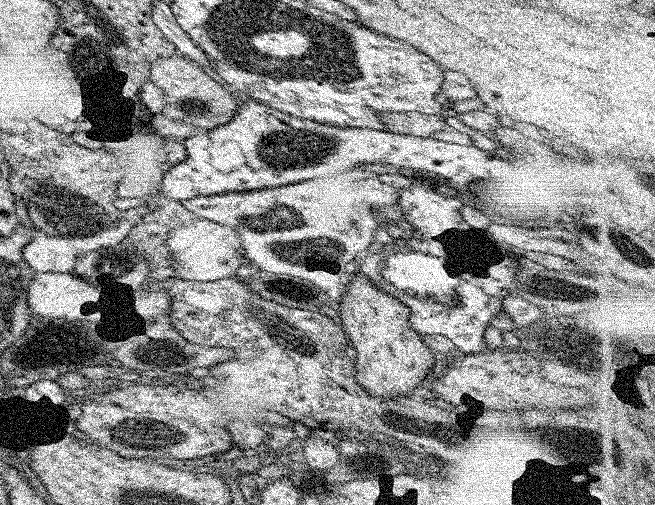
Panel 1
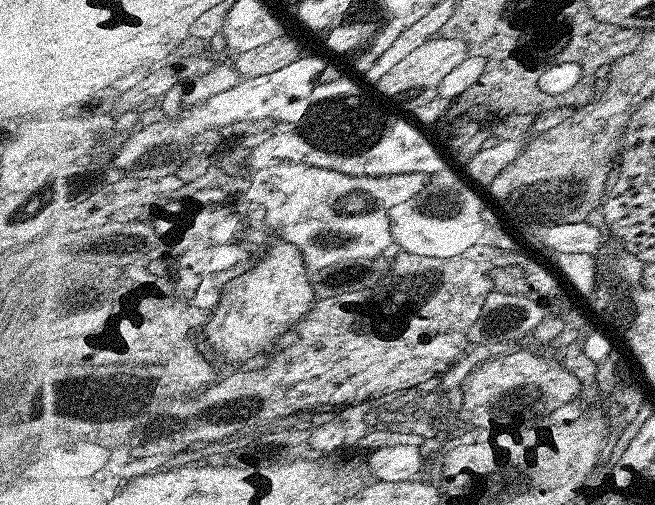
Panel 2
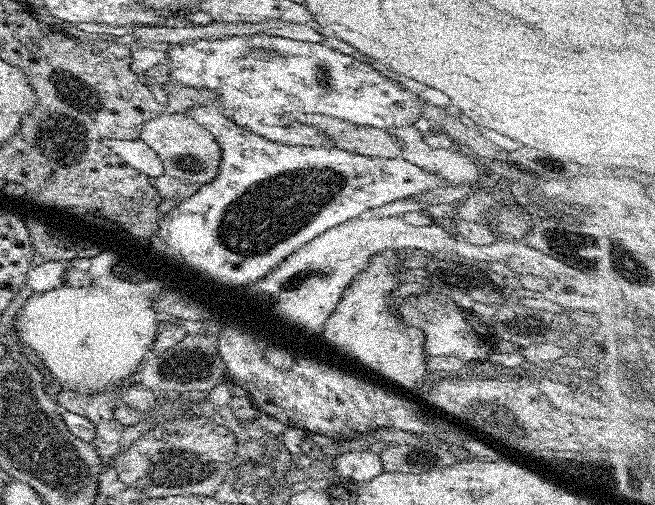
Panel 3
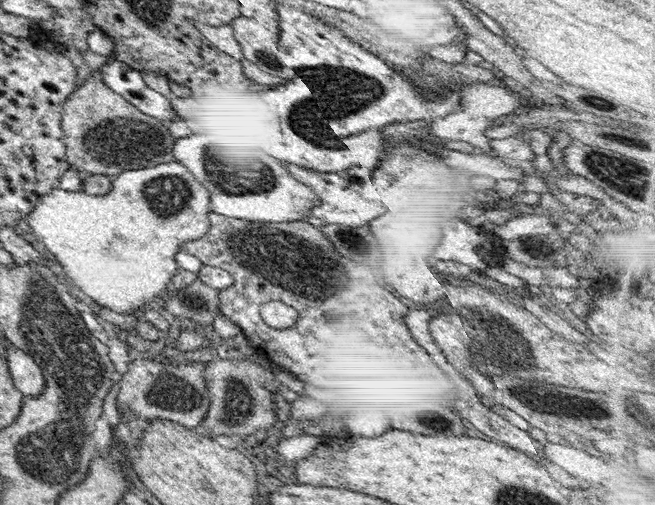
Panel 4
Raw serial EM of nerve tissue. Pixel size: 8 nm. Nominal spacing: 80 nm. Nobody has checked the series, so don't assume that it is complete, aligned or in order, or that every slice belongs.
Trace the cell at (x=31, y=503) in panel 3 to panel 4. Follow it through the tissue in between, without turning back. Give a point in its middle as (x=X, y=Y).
(x=26, y=377)

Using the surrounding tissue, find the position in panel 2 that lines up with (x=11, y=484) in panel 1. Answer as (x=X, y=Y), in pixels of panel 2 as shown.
(x=644, y=446)

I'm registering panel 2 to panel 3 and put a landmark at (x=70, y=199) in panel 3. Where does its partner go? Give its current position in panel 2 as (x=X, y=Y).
(x=534, y=103)

